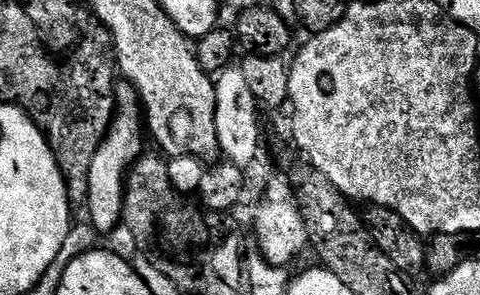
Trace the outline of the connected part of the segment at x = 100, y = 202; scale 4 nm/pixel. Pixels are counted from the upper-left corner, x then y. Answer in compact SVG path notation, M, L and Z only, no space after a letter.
M121 82L115 88L115 115L109 126L105 140L95 154L95 162L91 162L89 175L89 208L88 223L93 225L99 234L108 234L116 230L123 220L125 202L125 182L130 168L141 159L141 132L143 136L143 109L139 103L137 91L128 82Z

